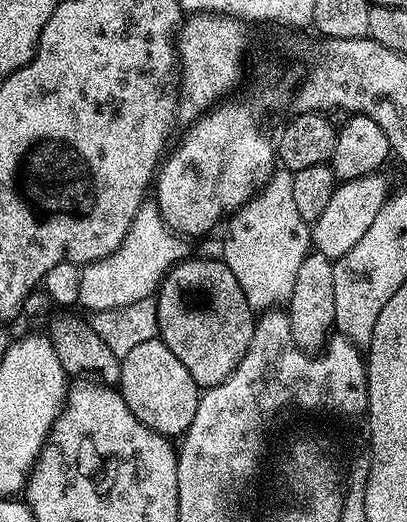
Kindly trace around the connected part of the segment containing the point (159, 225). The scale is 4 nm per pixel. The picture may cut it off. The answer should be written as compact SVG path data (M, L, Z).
M146 202L134 214L134 222L126 238L106 258L85 264L80 269L82 286L78 298L79 307L88 308L89 313L114 310L115 307L128 306L139 299L151 297L154 286L159 285L164 275L189 255L189 241L169 228L162 218L160 208L154 202Z

